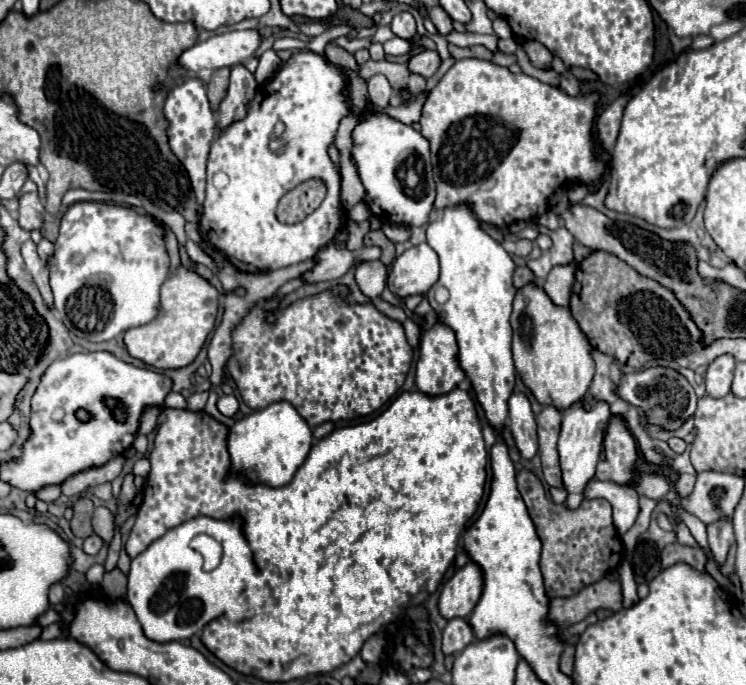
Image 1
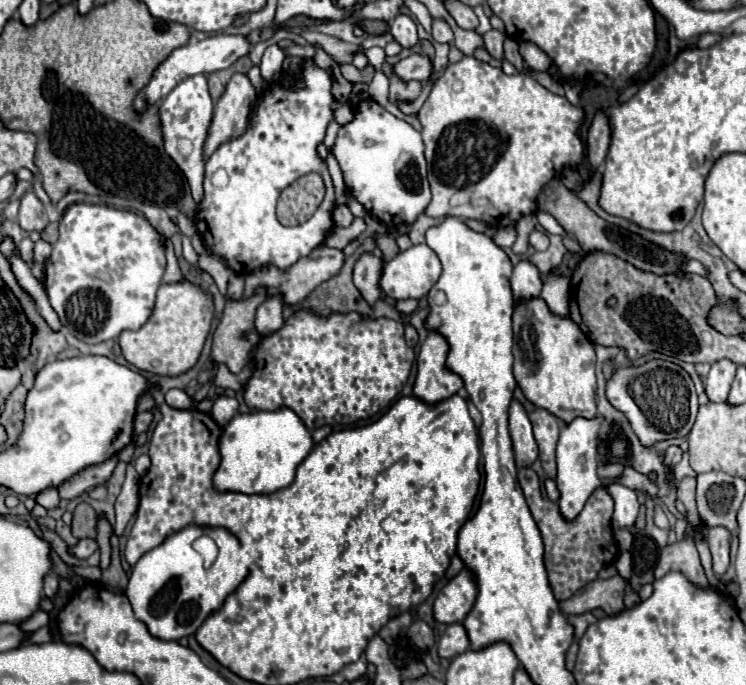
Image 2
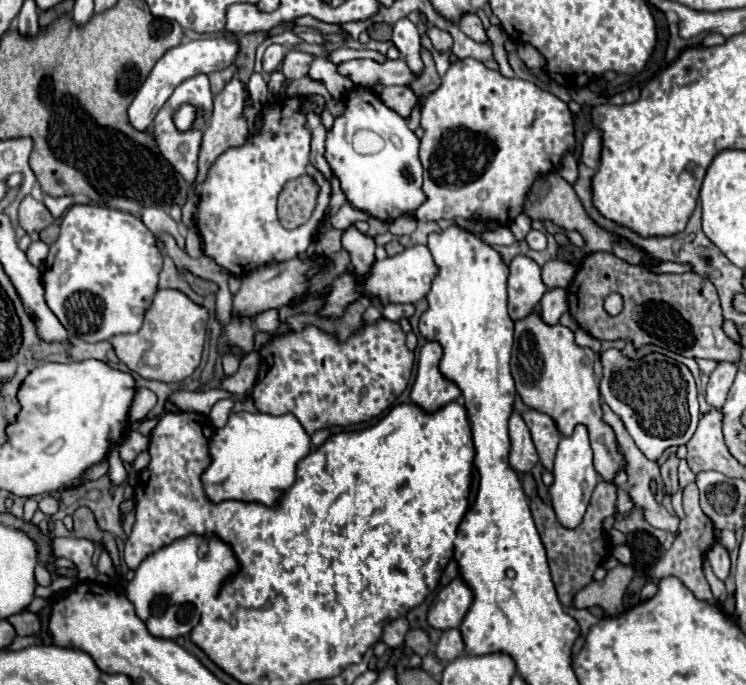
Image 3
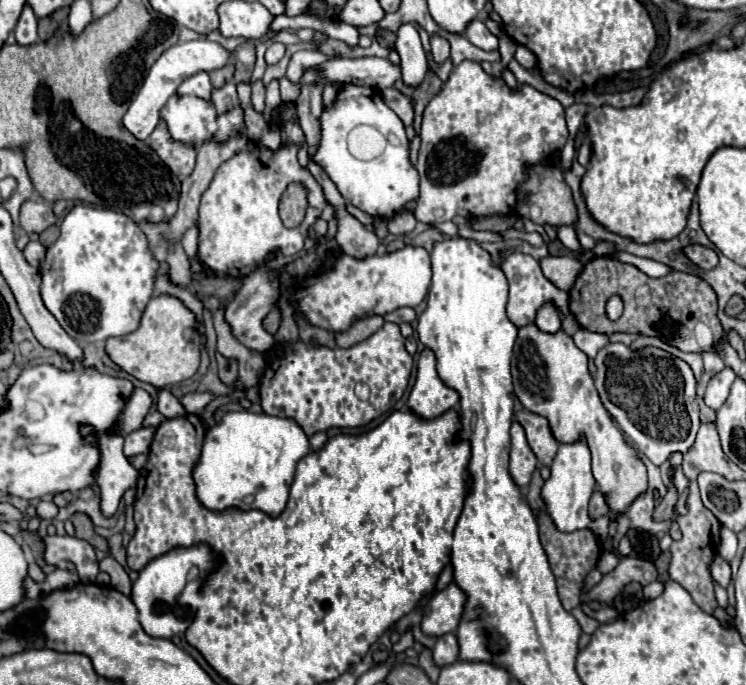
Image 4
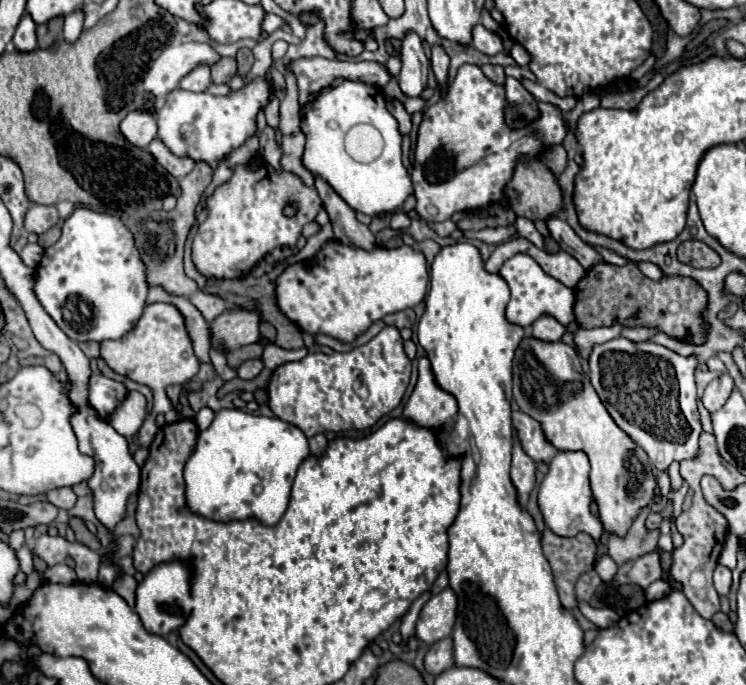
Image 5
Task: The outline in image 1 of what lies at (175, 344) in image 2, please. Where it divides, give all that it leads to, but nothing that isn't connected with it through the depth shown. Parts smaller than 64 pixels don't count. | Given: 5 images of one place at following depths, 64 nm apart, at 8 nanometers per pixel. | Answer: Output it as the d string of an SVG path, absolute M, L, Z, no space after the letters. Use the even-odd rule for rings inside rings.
M178 268L160 290L160 310L158 316L138 328L124 332L124 344L132 358L142 360L154 370L176 370L194 362L200 348L204 346L208 334L214 328L218 314L218 292L198 274Z

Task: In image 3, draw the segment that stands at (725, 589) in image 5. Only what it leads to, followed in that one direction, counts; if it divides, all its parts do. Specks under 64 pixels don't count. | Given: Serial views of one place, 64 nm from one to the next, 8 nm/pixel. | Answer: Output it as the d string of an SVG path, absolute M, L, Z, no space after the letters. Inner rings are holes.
M718 542L710 548L708 562L710 562L714 574L724 582L728 578L728 574L730 574L730 556L728 556L728 552Z

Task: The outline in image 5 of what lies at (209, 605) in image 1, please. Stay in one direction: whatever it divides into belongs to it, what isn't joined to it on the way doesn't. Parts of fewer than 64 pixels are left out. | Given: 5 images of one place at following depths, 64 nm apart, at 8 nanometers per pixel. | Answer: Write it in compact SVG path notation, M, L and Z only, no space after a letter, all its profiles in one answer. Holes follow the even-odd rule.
M168 562L152 568L144 580L138 584L136 590L136 612L144 624L144 628L152 634L166 636L172 630L178 630L190 610L192 610L192 600L190 600L190 582L188 582L188 566L184 562Z

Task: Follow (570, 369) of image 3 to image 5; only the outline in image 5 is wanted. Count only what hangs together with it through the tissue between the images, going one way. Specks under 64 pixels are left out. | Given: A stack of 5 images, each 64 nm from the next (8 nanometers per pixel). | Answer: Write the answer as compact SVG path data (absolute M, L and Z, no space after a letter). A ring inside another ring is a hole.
M526 336L518 348L516 360L514 360L514 400L520 406L520 410L528 416L532 416L546 436L546 440L560 452L584 452L590 460L590 486L592 496L598 506L598 518L606 532L616 534L624 538L636 520L636 516L652 504L656 496L656 478L652 474L652 462L644 448L640 448L608 414L602 400L598 398L592 384L584 384L582 380L582 366L578 354L562 344L562 342L542 342L536 338Z

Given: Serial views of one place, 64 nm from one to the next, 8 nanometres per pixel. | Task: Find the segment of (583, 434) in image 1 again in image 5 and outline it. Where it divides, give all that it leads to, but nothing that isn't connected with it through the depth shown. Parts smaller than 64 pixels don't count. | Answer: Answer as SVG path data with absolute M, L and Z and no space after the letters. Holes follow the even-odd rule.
M556 452L548 464L548 474L544 476L538 492L538 508L542 512L544 524L556 532L556 536L576 536L580 532L590 534L592 538L602 536L600 520L590 512L592 492L588 482L590 464L584 452Z

